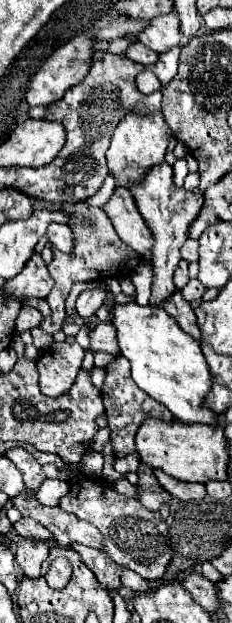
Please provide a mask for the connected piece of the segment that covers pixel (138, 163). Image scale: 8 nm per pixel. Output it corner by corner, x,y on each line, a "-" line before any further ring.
126,114
126,118
122,118
118,128
114,130
112,144
106,152
110,174
116,178
116,188
130,188
130,184
140,182
150,168
162,164
170,138
172,134
162,114
154,114
154,116

